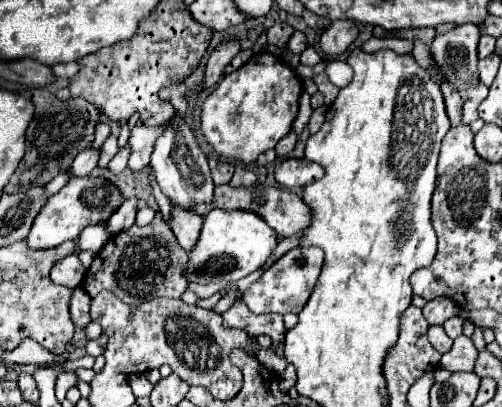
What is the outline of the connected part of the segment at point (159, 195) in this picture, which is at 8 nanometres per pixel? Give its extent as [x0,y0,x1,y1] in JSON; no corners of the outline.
[150,173,172,221]

